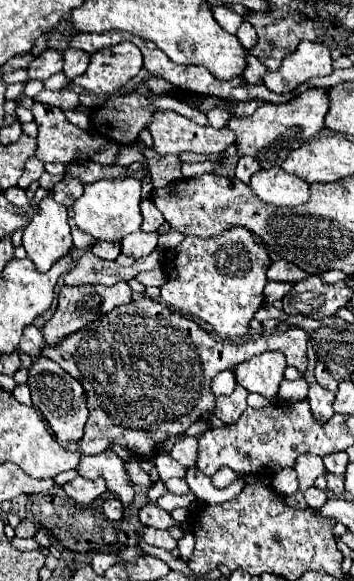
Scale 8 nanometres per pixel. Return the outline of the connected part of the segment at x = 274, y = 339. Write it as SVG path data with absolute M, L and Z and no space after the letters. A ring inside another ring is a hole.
M137 298L131 304L123 304L113 308L95 324L87 326L83 332L75 332L67 336L61 344L49 346L45 344L43 356L55 360L69 376L81 382L85 390L85 400L89 408L89 420L85 424L85 434L79 442L83 454L99 454L105 452L111 444L119 444L133 452L139 458L155 454L155 450L169 438L179 432L185 432L195 420L199 420L205 412L211 412L215 406L215 396L211 392L211 380L223 372L233 370L239 362L261 354L263 350L279 350L287 358L287 366L297 368L301 374L307 370L307 332L303 328L287 328L263 332L257 338L249 338L243 342L217 340L209 332L205 332L193 320L179 316L179 312L171 312L167 306L161 308L159 302L151 298Z

